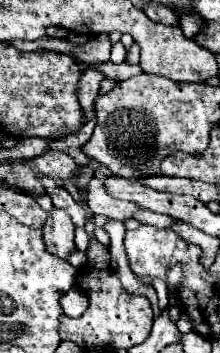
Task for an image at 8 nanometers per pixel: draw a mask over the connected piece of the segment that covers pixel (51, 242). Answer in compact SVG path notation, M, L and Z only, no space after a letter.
M52 209L48 213L48 221L42 231L44 231L46 249L52 255L66 259L66 255L70 251L74 251L74 247L76 247L74 245L74 227L72 227L72 219L68 219L66 211Z

